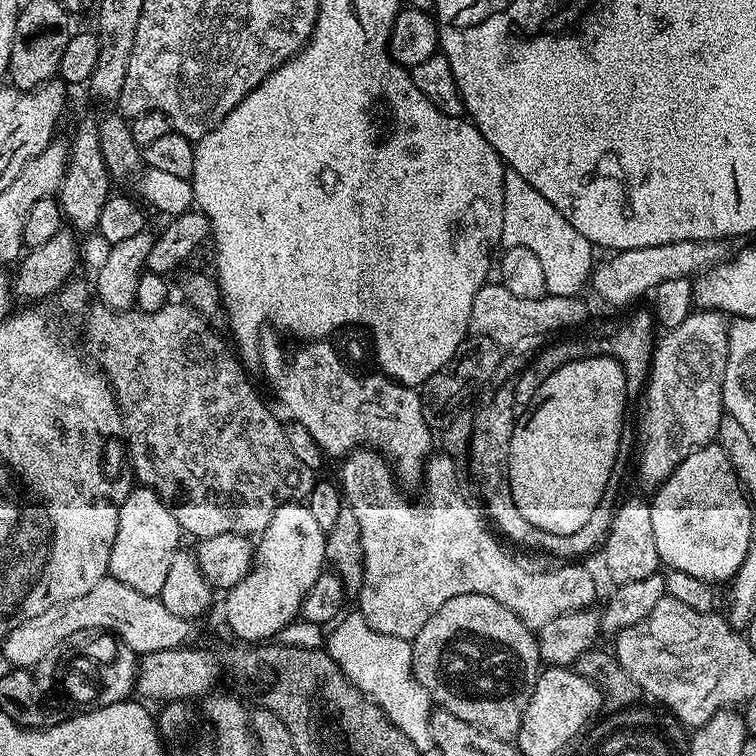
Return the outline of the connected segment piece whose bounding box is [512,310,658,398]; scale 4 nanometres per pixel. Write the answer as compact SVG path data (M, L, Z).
M648 310L636 312L625 324L618 325L612 333L604 332L601 336L576 336L573 340L560 340L557 344L542 349L525 366L524 373L514 380L512 389L517 398L530 398L538 390L538 386L542 386L542 382L546 382L546 378L550 378L550 374L554 374L554 370L562 370L562 366L582 358L612 356L624 368L629 393L643 393L648 383L648 373L652 371L652 354L657 340L658 332L654 327L653 313Z

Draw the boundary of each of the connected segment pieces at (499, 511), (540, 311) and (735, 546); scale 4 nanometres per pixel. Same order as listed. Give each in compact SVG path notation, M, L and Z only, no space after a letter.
M610 486L604 491L604 497L600 499L598 506L594 506L594 514L590 514L590 520L586 522L586 526L582 526L582 530L565 536L549 536L542 530L538 530L538 526L534 526L532 523L526 522L526 518L522 518L518 505L514 503L514 494L510 488L479 488L478 492L488 492L488 497L482 501L483 511L486 513L491 527L509 545L517 544L520 548L533 548L536 552L545 548L546 551L553 552L558 558L557 561L560 562L572 562L577 558L584 558L580 556L594 551L595 548L597 551L603 545L604 539L608 537L608 531L612 525L612 516L616 513L618 507L615 487Z
M485 282L478 290L478 294L474 294L474 306L470 306L469 325L475 335L490 338L500 349L508 350L515 344L530 339L531 336L540 336L543 332L556 332L559 328L572 328L575 324L582 323L588 316L588 308L582 301L583 299L574 296L550 296L547 294L539 296L537 300L518 298L518 294L510 294L510 290L506 290L499 282Z
M718 442L707 444L705 448L694 450L694 454L690 454L683 462L676 467L674 474L670 474L670 478L666 478L664 483L655 489L656 497L650 500L650 519L654 526L654 543L658 546L658 558L661 565L668 570L682 570L682 574L690 574L693 578L702 578L702 582L713 586L719 586L720 583L731 581L736 575L736 571L742 566L742 562L746 558L746 554L750 550L750 546L754 542L752 536L752 508L749 497L746 495L740 480L736 477L734 466L730 466L730 458L726 454L726 450L722 450L722 446Z

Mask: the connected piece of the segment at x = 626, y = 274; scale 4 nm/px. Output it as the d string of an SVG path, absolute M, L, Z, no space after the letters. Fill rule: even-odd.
M691 240L617 252L593 267L590 284L608 304L632 304L639 296L647 297L658 282L667 282L670 278L692 278L716 264L723 264L730 256L728 247L723 240Z

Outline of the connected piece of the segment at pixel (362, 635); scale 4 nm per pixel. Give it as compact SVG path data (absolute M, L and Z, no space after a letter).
M352 610L341 615L331 625L332 633L328 636L326 650L340 665L348 681L371 698L380 707L394 726L402 730L414 742L414 746L422 754L433 747L431 738L431 716L434 711L434 701L428 697L428 692L416 680L412 673L412 645L402 638L394 638L390 634L378 634L366 622L359 611Z

